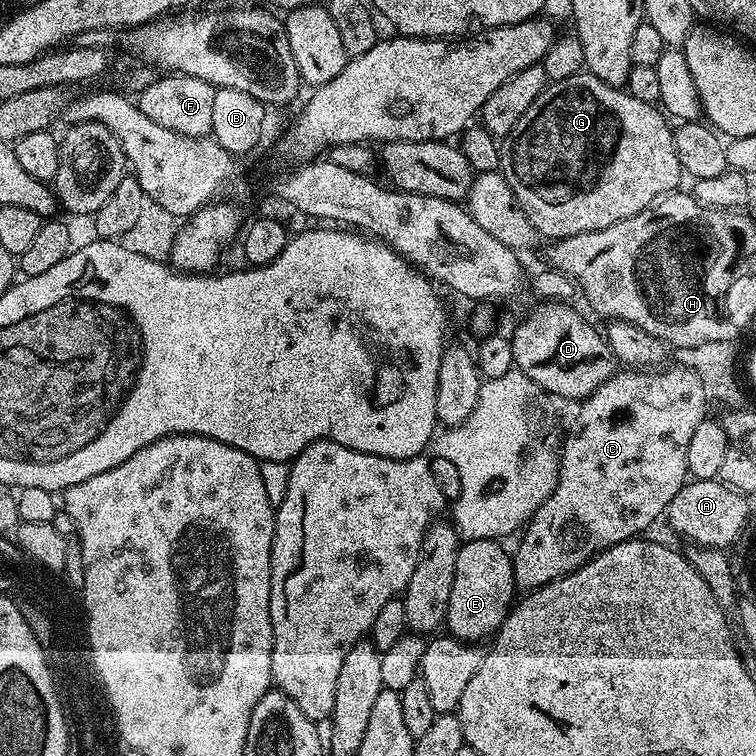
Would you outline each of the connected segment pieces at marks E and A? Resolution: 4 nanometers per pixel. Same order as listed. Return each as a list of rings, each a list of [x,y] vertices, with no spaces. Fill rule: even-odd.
[[[466,540],[461,543],[446,621],[447,631],[456,639],[484,642],[484,639],[495,637],[506,623],[513,607],[512,595],[518,592],[518,585],[516,571],[512,569],[512,556],[504,546],[494,540]]]
[[[720,479],[694,480],[674,494],[666,513],[666,521],[680,536],[689,536],[693,545],[701,548],[723,548],[735,545],[744,523],[750,518],[748,496],[723,484]]]

